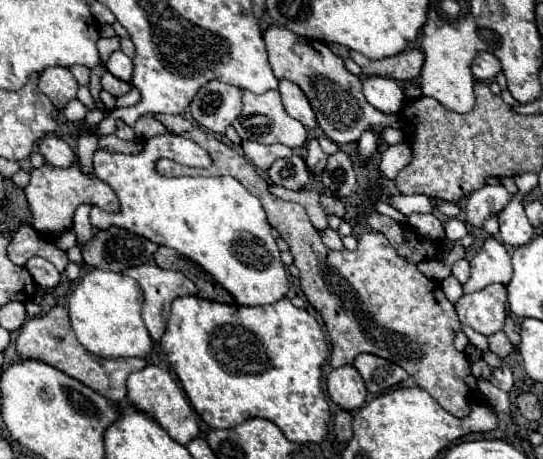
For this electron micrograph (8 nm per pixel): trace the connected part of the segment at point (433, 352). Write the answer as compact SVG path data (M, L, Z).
M157 116L171 132L177 132L209 152L213 166L209 168L189 168L173 160L159 160L157 172L165 176L219 176L229 174L237 178L249 192L253 192L265 212L267 222L279 230L281 238L289 244L295 258L295 266L301 270L301 290L309 304L321 314L327 332L331 336L331 366L339 368L353 364L355 356L361 352L375 354L399 364L419 388L427 390L447 412L457 418L469 414L469 386L465 376L471 374L471 362L465 352L455 350L453 336L461 328L453 304L445 298L443 290L429 278L425 278L415 264L405 262L389 240L381 232L367 232L359 238L357 250L329 250L319 236L319 230L307 218L301 204L285 202L269 192L269 182L263 178L253 164L229 144L217 140L211 132L203 132L197 124L183 116Z

